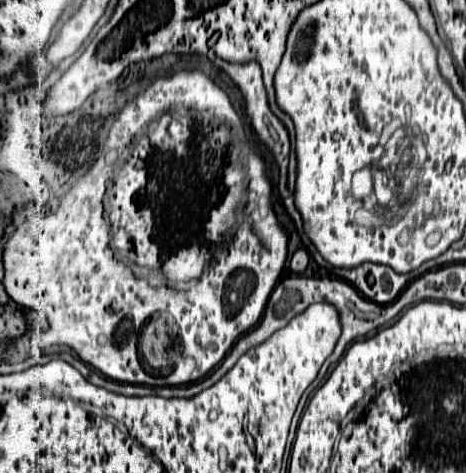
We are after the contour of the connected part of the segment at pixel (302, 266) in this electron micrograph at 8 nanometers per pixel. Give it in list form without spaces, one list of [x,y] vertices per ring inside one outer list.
[[[297,249],[297,251],[293,253],[293,257],[291,257],[291,271],[303,273],[303,271],[307,269],[307,265],[309,265],[309,255],[307,255],[307,251],[305,251],[305,249]]]

